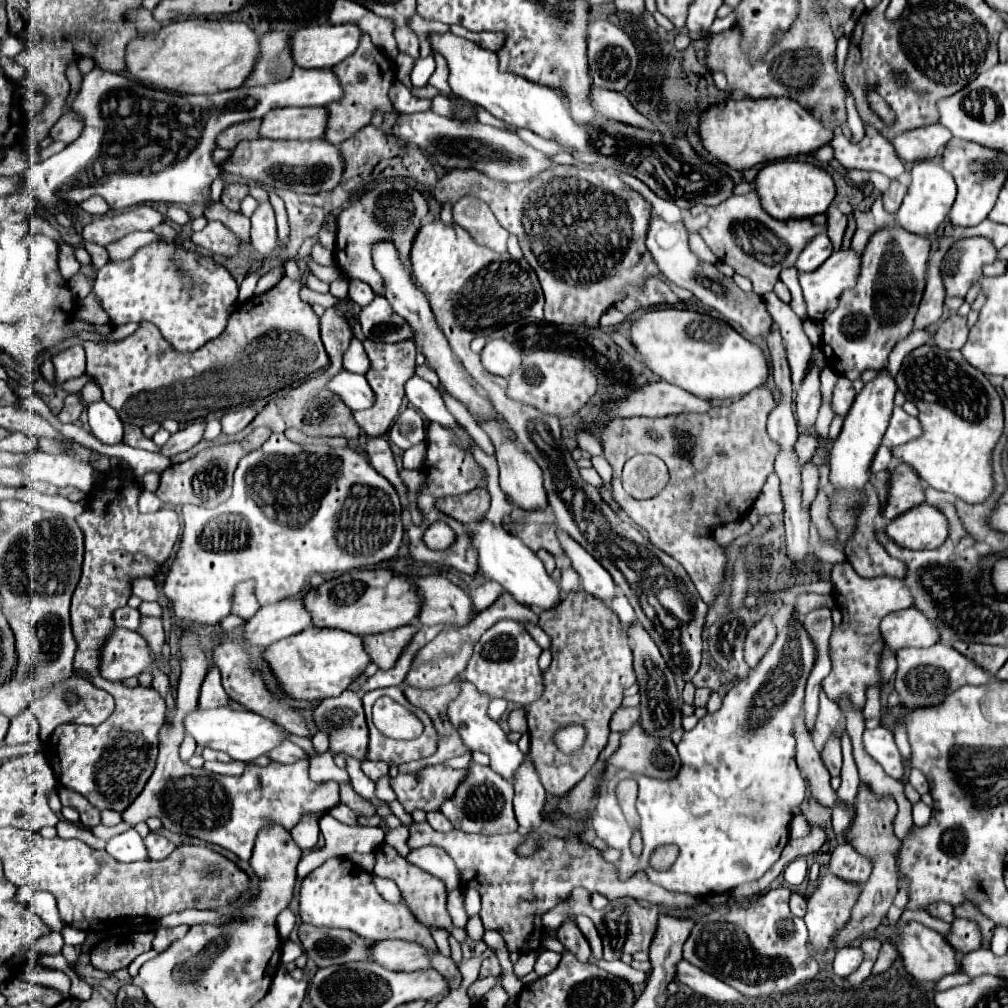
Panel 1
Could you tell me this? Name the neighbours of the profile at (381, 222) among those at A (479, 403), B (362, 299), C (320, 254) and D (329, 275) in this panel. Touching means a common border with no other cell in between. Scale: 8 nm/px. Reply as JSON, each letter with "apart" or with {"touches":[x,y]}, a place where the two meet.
{"A":{"touches":[399,261]},"B":{"touches":[365,283]},"C":{"touches":[334,257]},"D":{"touches":[338,268]}}

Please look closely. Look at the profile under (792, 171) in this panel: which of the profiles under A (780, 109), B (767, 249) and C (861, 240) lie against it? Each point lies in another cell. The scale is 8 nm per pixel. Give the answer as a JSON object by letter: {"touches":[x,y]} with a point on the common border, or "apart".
{"A":{"touches":[780,159]},"B":{"touches":[772,215]},"C":"apart"}

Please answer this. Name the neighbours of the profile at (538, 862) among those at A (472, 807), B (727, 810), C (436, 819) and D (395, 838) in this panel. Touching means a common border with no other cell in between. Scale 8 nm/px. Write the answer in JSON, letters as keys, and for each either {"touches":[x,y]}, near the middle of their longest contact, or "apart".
{"A":{"touches":[484,833]},"B":{"touches":[652,883]},"C":{"touches":[435,829]},"D":{"touches":[407,839]}}

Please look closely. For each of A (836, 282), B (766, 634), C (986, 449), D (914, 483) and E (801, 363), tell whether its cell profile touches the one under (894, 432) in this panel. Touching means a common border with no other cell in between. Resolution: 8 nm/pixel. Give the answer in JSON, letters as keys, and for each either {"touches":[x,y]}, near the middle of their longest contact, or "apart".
{"A":"apart","B":"apart","C":{"touches":[913,439]},"D":"apart","E":"apart"}

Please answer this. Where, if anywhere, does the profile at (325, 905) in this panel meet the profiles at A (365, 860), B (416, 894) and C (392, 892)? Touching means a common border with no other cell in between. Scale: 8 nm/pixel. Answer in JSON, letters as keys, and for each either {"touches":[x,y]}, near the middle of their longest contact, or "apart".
{"A":{"touches":[359,866]},"B":{"touches":[415,915]},"C":{"touches":[381,895]}}

